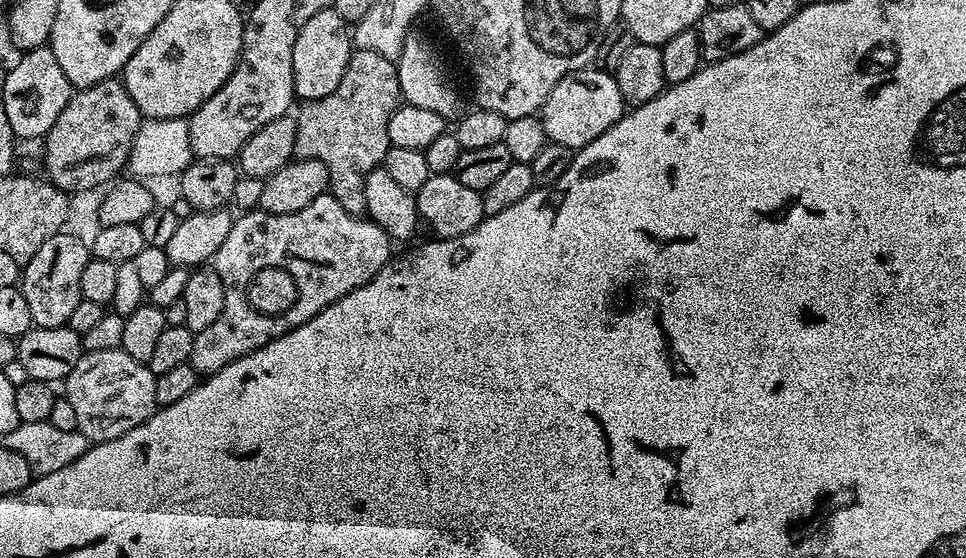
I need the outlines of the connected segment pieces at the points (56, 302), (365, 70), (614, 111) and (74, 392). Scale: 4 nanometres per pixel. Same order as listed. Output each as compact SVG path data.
M61 230L55 236L46 238L42 246L30 257L22 268L22 279L18 287L30 306L30 318L38 328L65 327L74 311L74 306L82 299L82 269L90 259L90 248L68 230Z
M356 48L348 59L346 74L342 74L342 82L326 94L326 98L303 101L300 112L295 113L298 126L298 142L296 156L301 160L317 160L326 166L328 171L328 187L330 194L352 216L363 217L366 206L366 178L376 168L381 167L390 147L388 143L388 127L390 114L400 107L402 97L398 70L393 61L382 58L382 54L374 54L374 50Z
M589 66L566 74L566 78L562 78L562 82L558 82L554 90L550 90L538 115L551 143L579 150L594 142L594 138L606 134L610 126L614 126L624 117L625 111L622 90L618 90L615 75Z
M121 348L94 350L85 352L80 357L78 366L70 370L67 380L63 381L62 392L64 388L63 395L68 399L70 407L74 409L78 417L80 433L92 444L101 444L134 430L134 426L142 426L142 422L146 422L155 414L158 407L154 398L155 381L156 375L149 370L147 364L130 358L130 354L126 354Z

